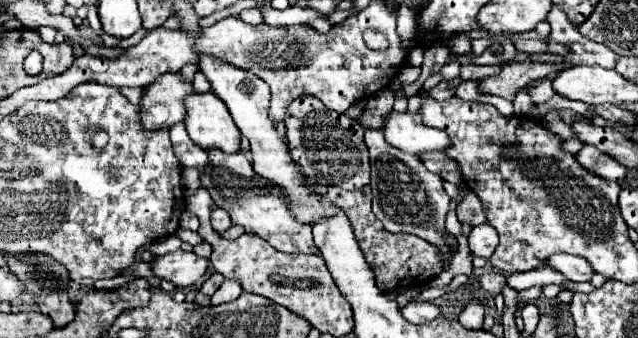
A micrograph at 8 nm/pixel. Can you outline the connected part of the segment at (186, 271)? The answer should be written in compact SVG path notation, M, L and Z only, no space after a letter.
M182 249L156 257L152 263L154 275L172 281L176 287L192 287L204 277L206 269L208 259L202 259L194 253L186 253Z

